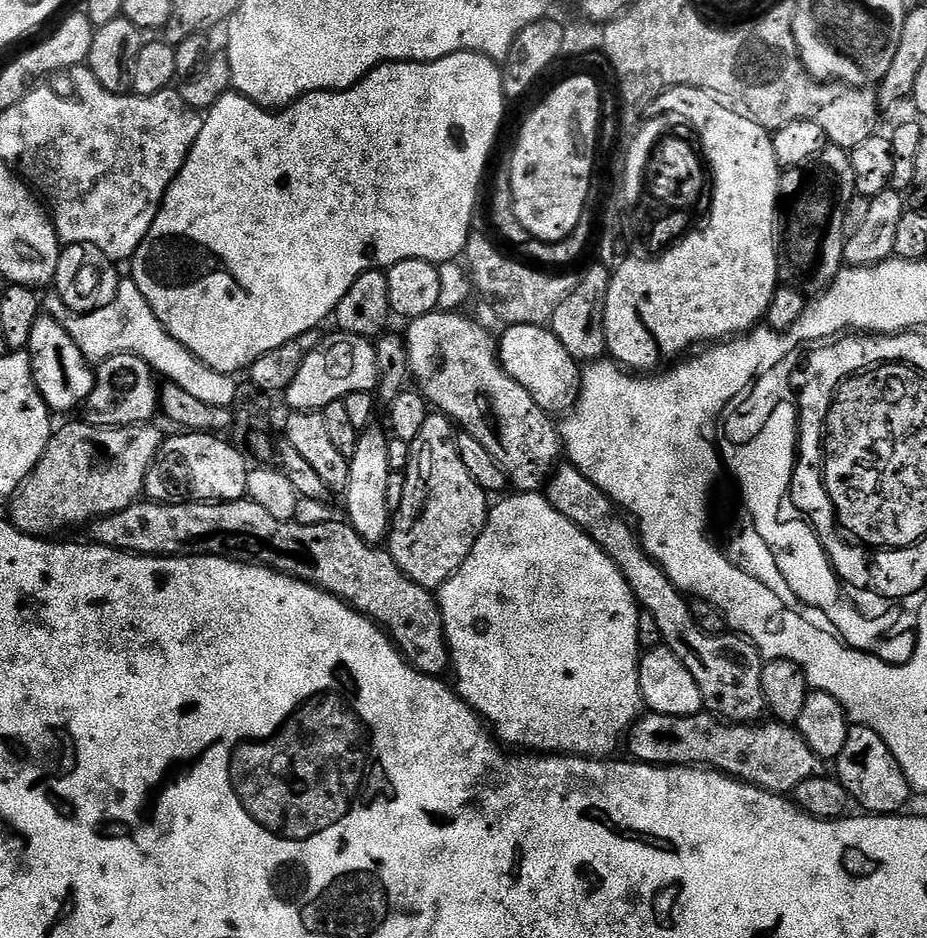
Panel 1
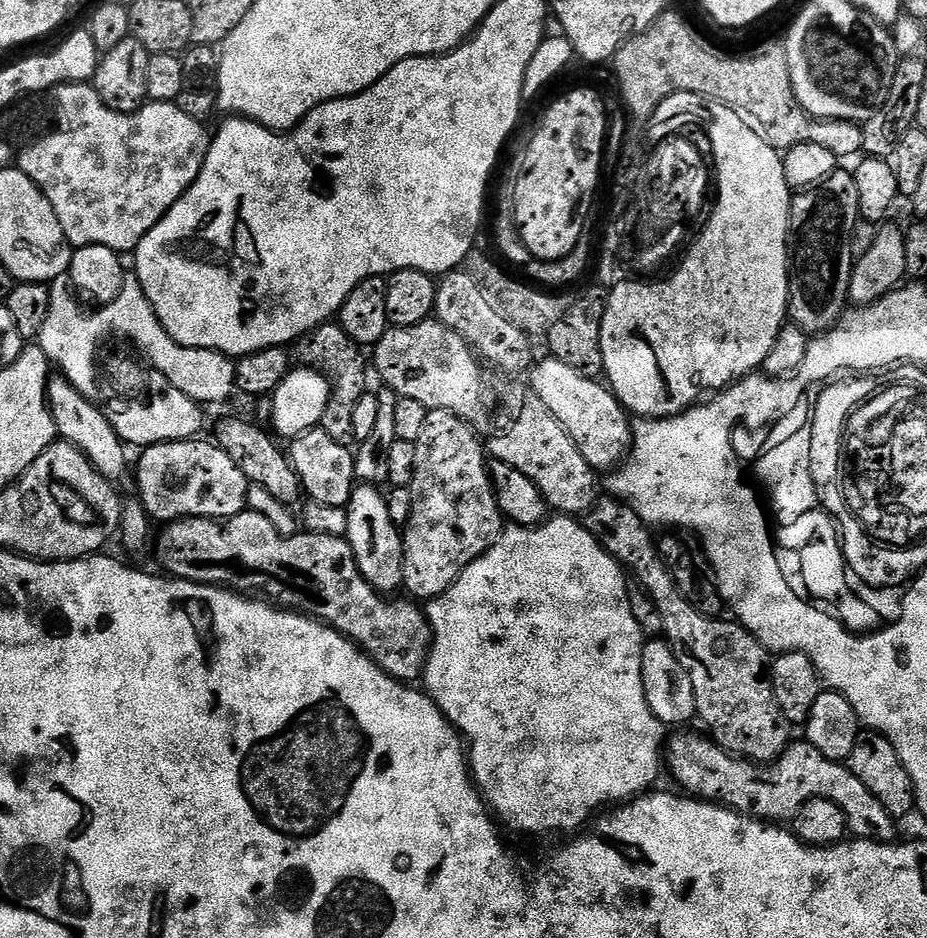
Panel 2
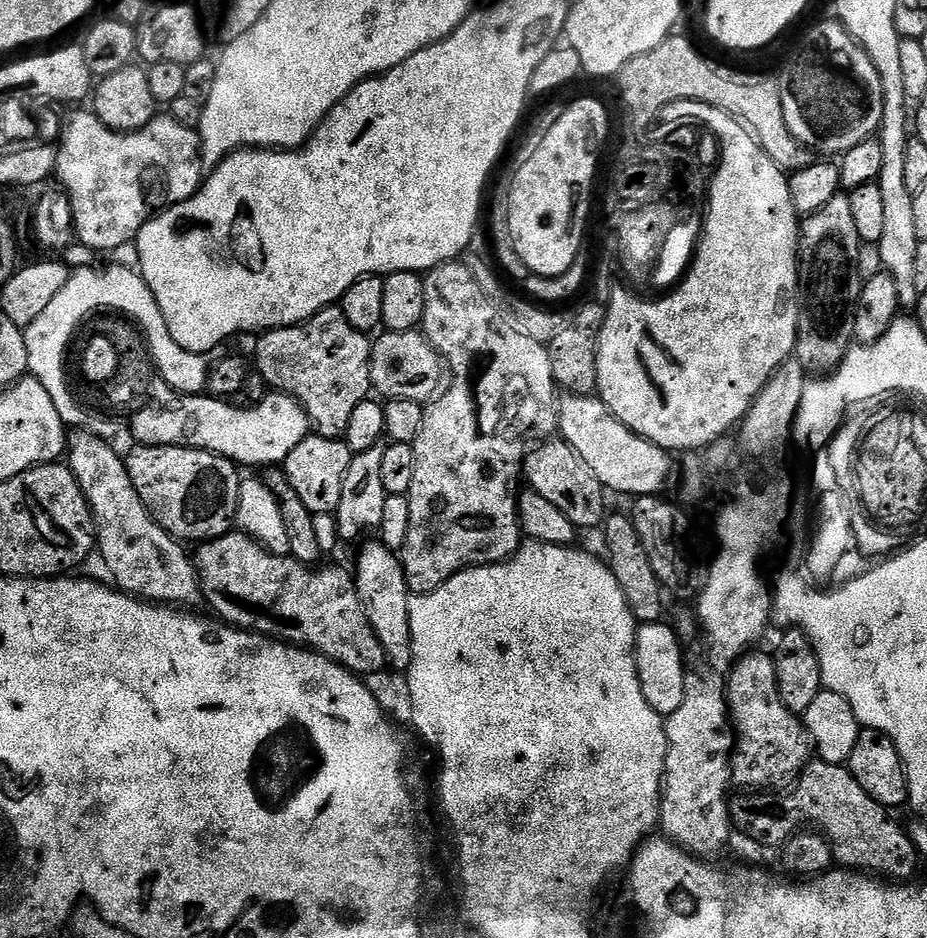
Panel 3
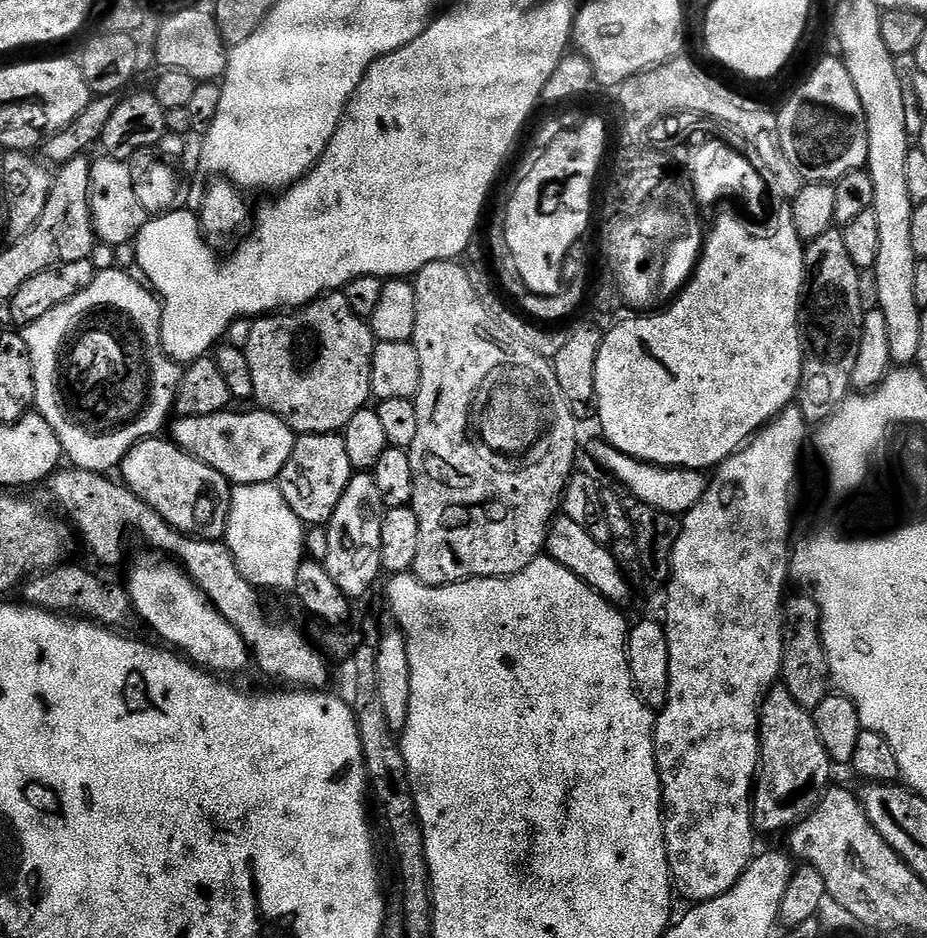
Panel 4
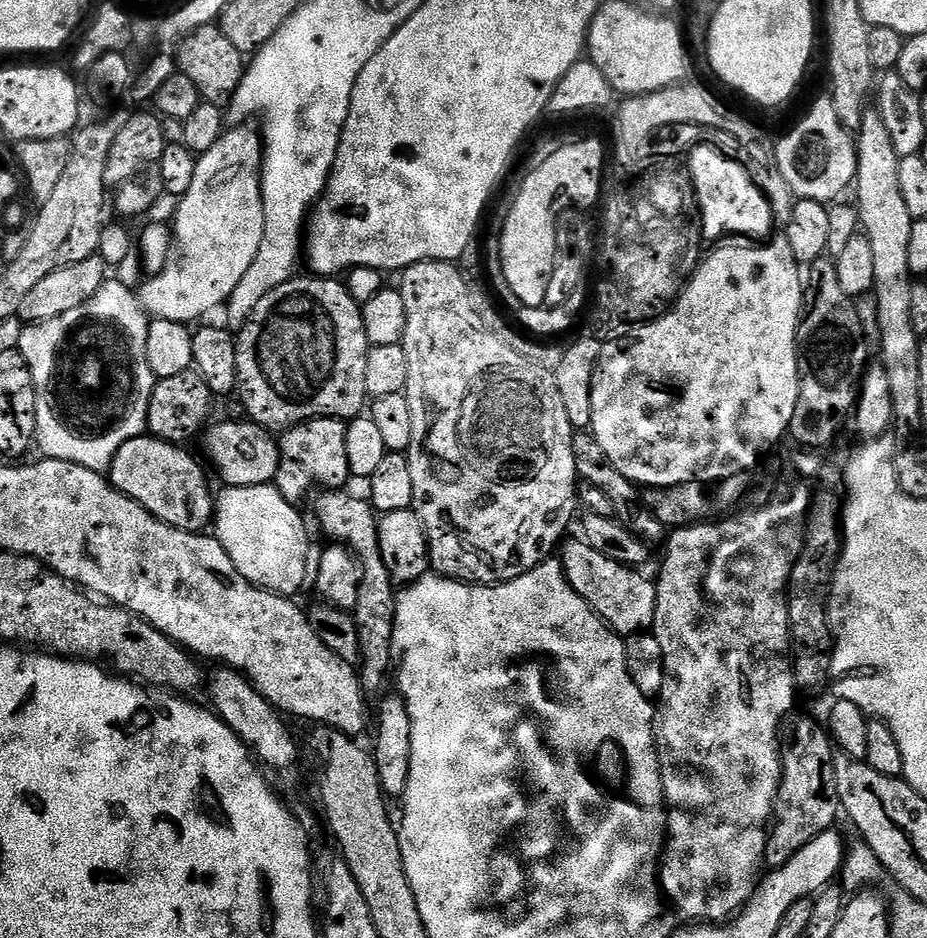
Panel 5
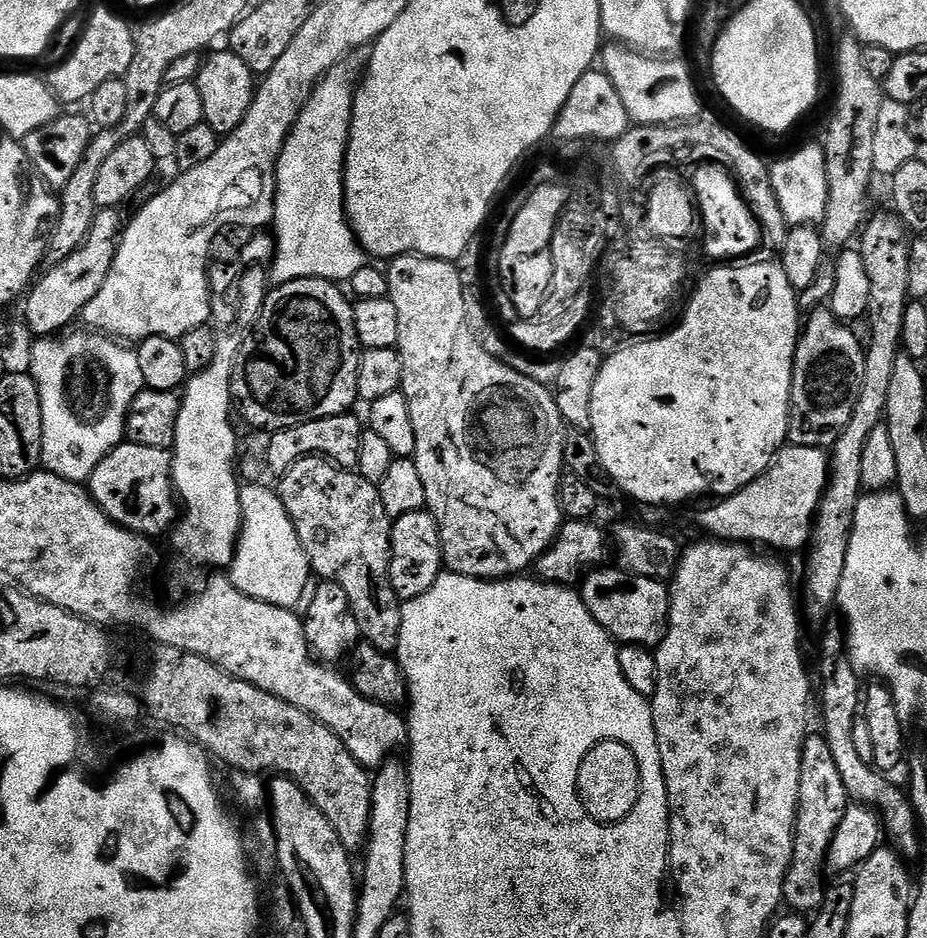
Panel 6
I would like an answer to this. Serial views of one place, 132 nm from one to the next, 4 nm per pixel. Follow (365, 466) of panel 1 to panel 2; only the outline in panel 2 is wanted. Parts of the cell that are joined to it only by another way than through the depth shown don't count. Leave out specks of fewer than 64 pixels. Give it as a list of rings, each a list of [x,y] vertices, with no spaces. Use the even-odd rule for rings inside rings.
[[[361,483],[352,489],[352,497],[348,500],[348,545],[354,550],[354,558],[362,578],[374,586],[381,594],[392,594],[404,582],[402,562],[404,561],[404,537],[401,525],[390,518],[388,501],[385,493],[377,485]]]

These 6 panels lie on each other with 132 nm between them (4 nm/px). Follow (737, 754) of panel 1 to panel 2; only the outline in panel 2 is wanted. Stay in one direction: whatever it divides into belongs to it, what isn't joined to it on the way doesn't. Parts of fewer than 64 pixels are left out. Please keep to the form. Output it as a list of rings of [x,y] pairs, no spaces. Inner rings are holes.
[[[676,730],[676,732],[667,737],[666,743],[662,748],[662,764],[666,769],[666,772],[669,772],[678,783],[681,784],[683,791],[685,793],[691,794],[693,797],[699,798],[705,802],[711,802],[713,804],[723,804],[725,808],[731,808],[734,812],[740,812],[743,816],[754,816],[757,820],[762,820],[765,822],[788,822],[791,821],[793,814],[798,810],[798,806],[802,806],[802,802],[806,802],[810,798],[826,798],[830,802],[834,802],[841,810],[842,814],[846,818],[848,823],[848,832],[851,833],[853,837],[859,838],[861,840],[878,840],[881,842],[892,842],[897,839],[896,828],[894,825],[894,817],[889,814],[884,807],[882,802],[878,802],[874,798],[874,794],[870,794],[870,790],[866,790],[866,786],[862,786],[862,782],[858,782],[858,778],[848,769],[841,761],[831,760],[826,758],[826,754],[822,754],[815,748],[814,745],[809,744],[807,739],[800,738],[800,741],[789,743],[788,747],[784,749],[784,752],[781,753],[776,760],[771,762],[757,762],[754,760],[745,760],[742,756],[733,756],[731,752],[727,752],[722,746],[718,746],[716,741],[709,738],[707,735],[701,734],[699,736],[696,732],[688,732],[692,730]]]

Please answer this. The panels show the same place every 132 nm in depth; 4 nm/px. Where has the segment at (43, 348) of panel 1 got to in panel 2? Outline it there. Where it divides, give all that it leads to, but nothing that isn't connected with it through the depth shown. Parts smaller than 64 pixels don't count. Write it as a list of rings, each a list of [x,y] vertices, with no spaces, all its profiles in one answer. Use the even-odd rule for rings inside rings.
[[[54,374],[47,377],[48,409],[54,418],[56,435],[59,439],[67,440],[86,458],[97,470],[101,472],[108,480],[119,482],[124,475],[129,475],[130,464],[128,468],[128,456],[126,445],[120,439],[119,434],[110,426],[110,422],[105,418],[104,413],[93,401],[87,400],[74,385],[63,374]]]

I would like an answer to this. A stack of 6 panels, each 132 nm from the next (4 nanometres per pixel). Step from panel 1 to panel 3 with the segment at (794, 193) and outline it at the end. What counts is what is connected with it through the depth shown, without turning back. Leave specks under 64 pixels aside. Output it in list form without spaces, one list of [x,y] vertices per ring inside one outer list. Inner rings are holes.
[[[837,194],[822,206],[822,210],[807,213],[800,224],[798,237],[798,284],[802,289],[802,303],[796,318],[795,359],[808,374],[828,374],[844,361],[850,347],[850,325],[856,298],[860,294],[862,279],[856,269],[862,241],[854,227],[854,214],[850,210],[850,195]]]

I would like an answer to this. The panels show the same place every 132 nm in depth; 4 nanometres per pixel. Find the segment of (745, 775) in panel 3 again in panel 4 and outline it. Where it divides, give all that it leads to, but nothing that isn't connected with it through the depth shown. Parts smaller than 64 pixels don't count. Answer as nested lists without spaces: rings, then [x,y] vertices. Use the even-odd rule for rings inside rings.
[[[782,682],[773,684],[760,709],[760,770],[751,798],[753,829],[772,836],[800,824],[833,783],[832,771],[832,759],[818,738],[815,715],[798,706]]]

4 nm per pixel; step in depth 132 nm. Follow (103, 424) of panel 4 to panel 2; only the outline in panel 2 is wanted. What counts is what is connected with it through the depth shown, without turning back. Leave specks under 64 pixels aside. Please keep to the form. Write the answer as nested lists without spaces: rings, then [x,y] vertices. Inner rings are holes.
[[[67,273],[52,280],[49,288],[50,309],[46,314],[45,325],[36,339],[38,347],[46,354],[49,363],[60,367],[57,369],[87,400],[99,402],[101,412],[108,409],[104,400],[108,396],[108,368],[112,368],[112,360],[116,360],[116,364],[140,364],[144,372],[156,372],[160,380],[168,380],[168,384],[174,384],[199,404],[209,406],[208,404],[222,402],[230,394],[233,395],[236,385],[235,361],[208,348],[184,347],[174,342],[150,306],[135,273],[125,273],[118,298],[98,308],[98,320],[80,320],[80,316],[72,312],[72,304],[78,300]],[[140,344],[152,352],[156,366],[146,358],[148,354],[140,350]]]

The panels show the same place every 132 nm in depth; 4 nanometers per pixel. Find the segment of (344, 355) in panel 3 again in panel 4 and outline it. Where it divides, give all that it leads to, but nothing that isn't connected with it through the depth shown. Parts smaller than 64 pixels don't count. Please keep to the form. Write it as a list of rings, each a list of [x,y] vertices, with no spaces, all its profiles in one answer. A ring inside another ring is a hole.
[[[332,290],[300,308],[281,310],[253,319],[246,333],[248,344],[243,345],[250,362],[250,375],[254,380],[254,400],[263,411],[274,414],[286,422],[297,434],[339,433],[358,414],[369,407],[373,399],[370,370],[377,346],[371,323],[350,310],[343,291]]]

